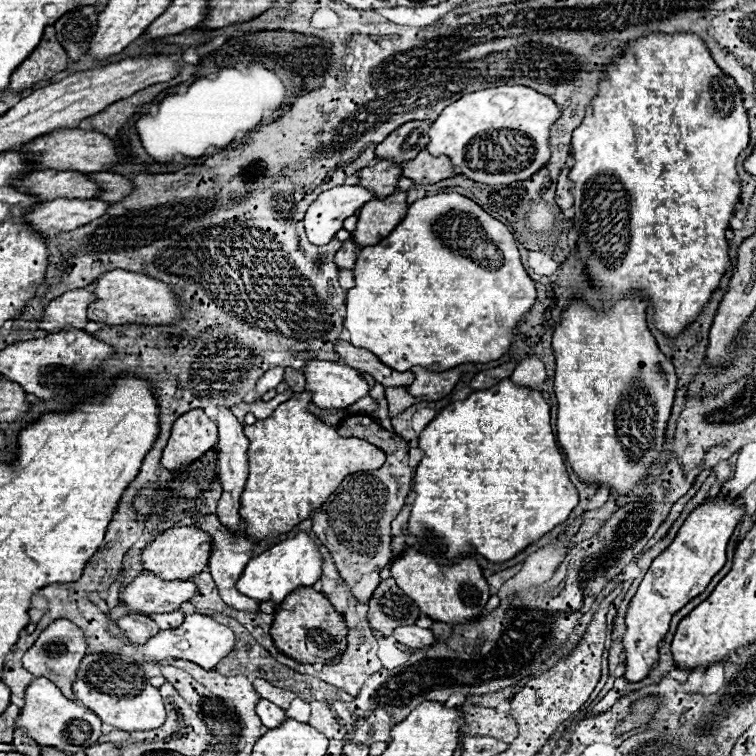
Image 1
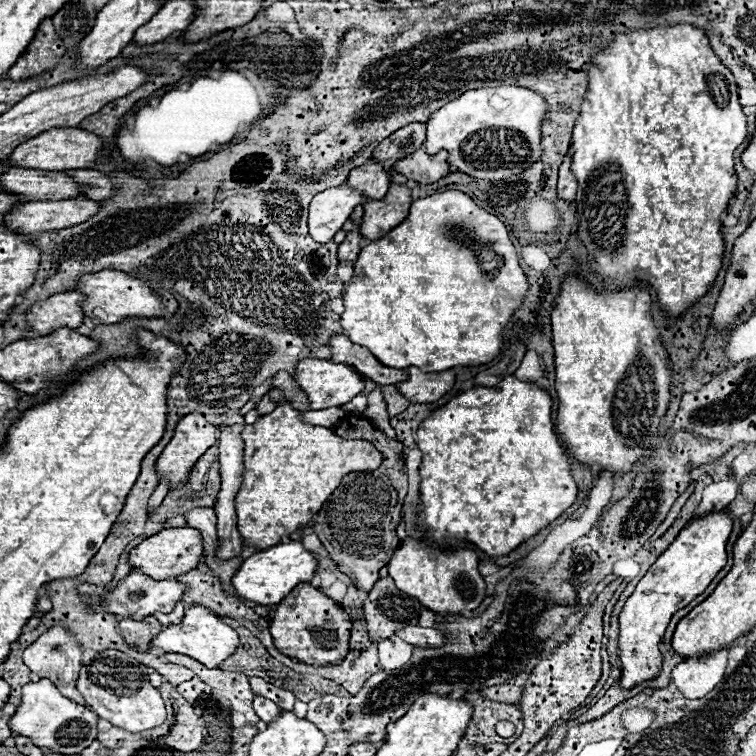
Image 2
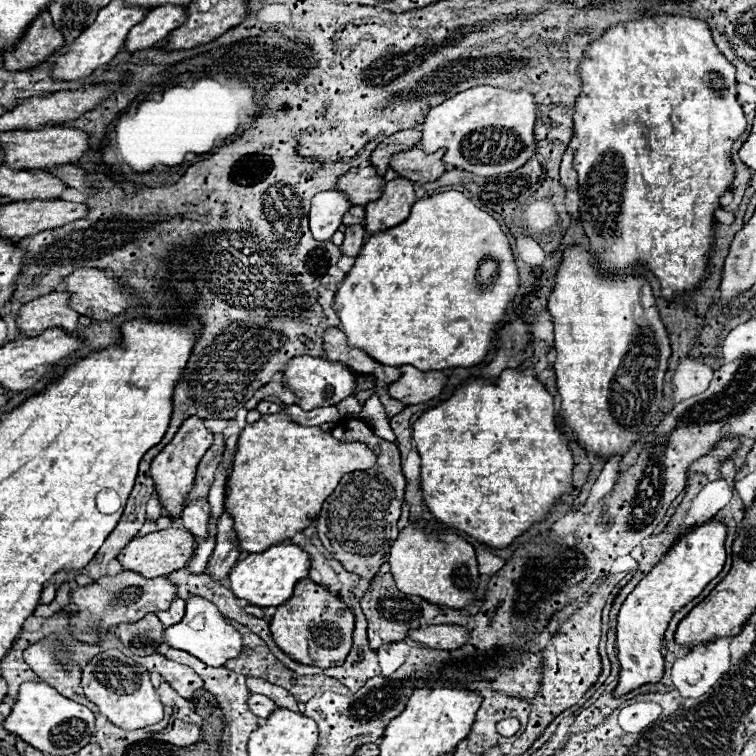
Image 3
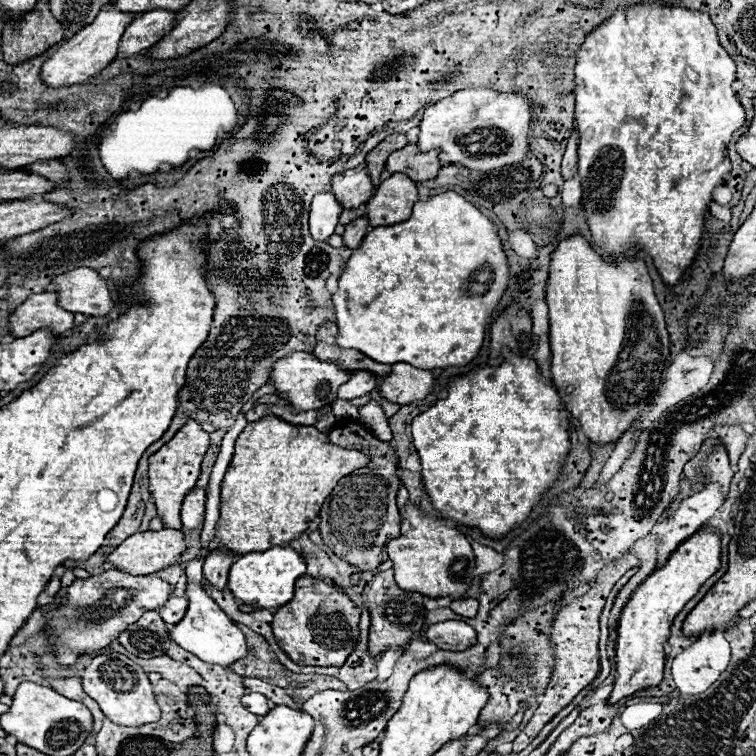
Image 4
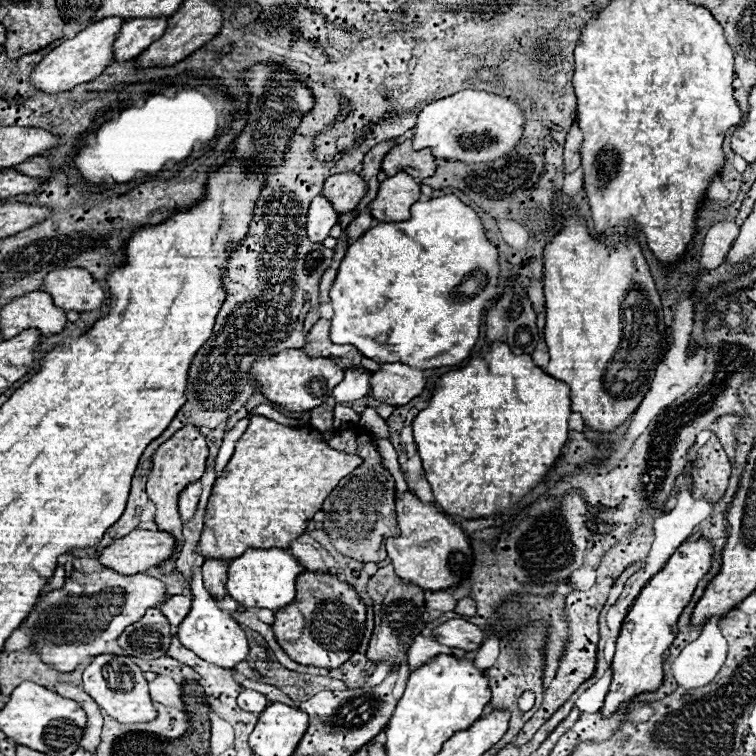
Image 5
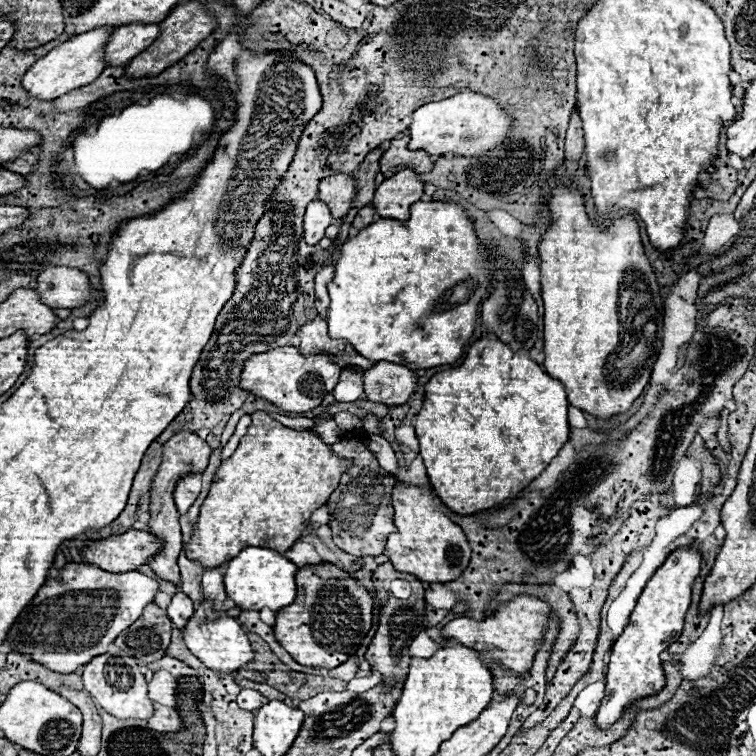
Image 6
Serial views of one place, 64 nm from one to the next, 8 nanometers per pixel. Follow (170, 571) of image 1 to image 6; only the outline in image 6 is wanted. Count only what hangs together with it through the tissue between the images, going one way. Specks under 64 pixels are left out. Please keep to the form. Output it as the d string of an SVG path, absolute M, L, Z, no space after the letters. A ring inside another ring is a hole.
M130 530L122 536L106 540L88 540L82 548L82 556L108 572L132 572L138 570L148 558L154 558L162 550L162 540L144 530Z

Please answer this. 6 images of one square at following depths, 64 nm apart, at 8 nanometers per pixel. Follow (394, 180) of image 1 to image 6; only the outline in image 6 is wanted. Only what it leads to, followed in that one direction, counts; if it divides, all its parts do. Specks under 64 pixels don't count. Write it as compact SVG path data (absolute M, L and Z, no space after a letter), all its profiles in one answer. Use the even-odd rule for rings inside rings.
M334 174L320 182L318 192L318 198L328 204L330 212L334 212L334 218L342 218L356 198L356 180L348 174Z

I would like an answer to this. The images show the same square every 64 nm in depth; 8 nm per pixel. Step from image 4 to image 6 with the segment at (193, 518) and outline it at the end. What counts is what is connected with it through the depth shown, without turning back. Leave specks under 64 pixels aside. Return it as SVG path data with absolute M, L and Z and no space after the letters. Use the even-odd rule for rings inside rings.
M194 474L194 476L186 476L186 480L178 482L178 488L174 490L174 500L176 500L176 508L180 514L186 514L190 510L190 506L194 504L194 500L198 498L200 480L202 480L202 474Z

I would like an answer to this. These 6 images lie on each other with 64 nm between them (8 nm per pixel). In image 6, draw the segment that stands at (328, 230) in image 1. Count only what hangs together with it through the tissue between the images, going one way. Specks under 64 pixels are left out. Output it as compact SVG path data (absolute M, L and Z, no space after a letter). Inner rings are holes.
M314 200L306 208L304 216L304 238L308 244L318 244L324 238L324 230L334 222L330 208L322 200Z

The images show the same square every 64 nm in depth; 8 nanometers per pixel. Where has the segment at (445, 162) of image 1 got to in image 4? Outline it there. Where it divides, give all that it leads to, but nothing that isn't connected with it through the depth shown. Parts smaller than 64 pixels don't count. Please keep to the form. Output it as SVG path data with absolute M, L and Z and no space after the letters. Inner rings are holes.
M408 144L402 150L396 150L388 156L386 160L386 170L396 174L396 172L404 172L406 176L410 176L414 182L424 182L424 180L432 180L438 176L442 164L438 160L438 150L430 150L430 152L420 152L416 144Z

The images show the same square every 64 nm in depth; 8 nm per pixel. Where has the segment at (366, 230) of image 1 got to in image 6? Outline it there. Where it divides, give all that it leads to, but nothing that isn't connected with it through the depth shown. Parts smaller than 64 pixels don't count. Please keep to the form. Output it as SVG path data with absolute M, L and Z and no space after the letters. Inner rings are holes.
M400 170L396 176L386 178L372 200L374 210L380 218L406 220L410 206L424 194L424 182L412 170Z

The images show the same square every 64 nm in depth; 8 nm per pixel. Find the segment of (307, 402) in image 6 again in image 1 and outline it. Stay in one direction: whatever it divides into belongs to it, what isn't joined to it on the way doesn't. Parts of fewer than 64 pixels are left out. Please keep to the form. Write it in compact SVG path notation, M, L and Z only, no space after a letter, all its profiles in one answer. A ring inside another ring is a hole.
M310 362L304 368L306 374L306 390L312 392L312 402L318 408L330 408L330 410L338 410L338 408L348 408L354 402L358 402L360 398L366 398L370 392L368 382L362 378L360 372L356 372L354 368L340 364L340 362Z

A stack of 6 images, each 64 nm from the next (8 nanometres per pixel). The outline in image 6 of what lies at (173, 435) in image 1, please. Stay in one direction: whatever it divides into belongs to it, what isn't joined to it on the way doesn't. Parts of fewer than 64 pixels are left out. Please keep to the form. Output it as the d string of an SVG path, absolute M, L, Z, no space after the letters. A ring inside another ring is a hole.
M182 430L178 434L174 434L162 448L162 462L156 470L156 476L152 480L150 486L150 532L154 532L154 536L162 536L164 540L164 548L158 556L154 556L154 560L150 560L150 568L164 580L170 580L174 584L180 582L180 572L178 572L178 554L182 550L182 534L180 534L180 522L178 522L178 510L174 506L174 490L176 484L188 476L188 474L202 474L208 466L208 458L210 458L210 446L206 444L206 440L202 440L200 436L196 436L190 430Z

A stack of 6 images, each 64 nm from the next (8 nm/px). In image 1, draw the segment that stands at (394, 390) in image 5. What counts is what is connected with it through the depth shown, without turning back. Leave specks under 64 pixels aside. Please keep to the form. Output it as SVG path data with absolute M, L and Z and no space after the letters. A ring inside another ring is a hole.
M412 368L414 372L414 382L408 388L408 392L416 398L422 400L440 400L444 396L448 396L452 392L452 388L456 386L456 382L460 380L460 368L450 368L446 372L432 372L426 368Z

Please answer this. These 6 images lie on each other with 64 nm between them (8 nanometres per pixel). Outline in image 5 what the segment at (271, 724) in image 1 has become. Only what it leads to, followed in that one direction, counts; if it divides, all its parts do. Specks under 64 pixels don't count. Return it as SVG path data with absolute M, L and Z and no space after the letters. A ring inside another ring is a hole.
M242 690L240 696L238 696L238 706L240 706L242 710L260 714L260 712L268 706L268 700L266 700L264 694L260 694L260 692L254 692L254 690Z

